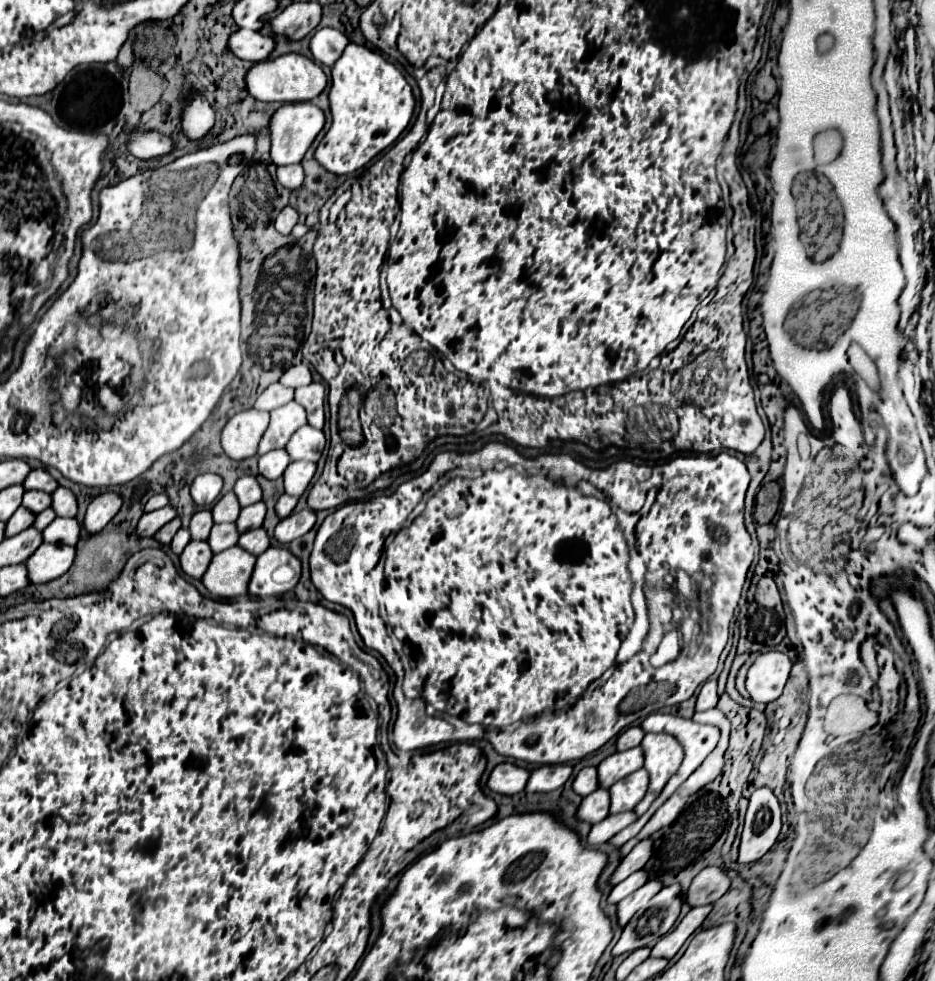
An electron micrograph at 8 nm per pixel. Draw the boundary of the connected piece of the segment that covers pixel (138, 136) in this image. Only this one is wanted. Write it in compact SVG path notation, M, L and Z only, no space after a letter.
M133 132L127 144L129 152L141 160L161 158L173 150L173 140L159 132Z

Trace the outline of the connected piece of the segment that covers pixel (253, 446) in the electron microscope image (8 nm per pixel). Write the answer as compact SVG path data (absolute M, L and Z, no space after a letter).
M249 408L235 414L221 434L225 454L233 460L257 456L257 446L267 426L269 426L269 412Z

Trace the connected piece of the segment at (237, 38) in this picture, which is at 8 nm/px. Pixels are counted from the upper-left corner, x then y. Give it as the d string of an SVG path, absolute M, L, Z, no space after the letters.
M237 30L229 38L229 48L235 56L249 62L261 62L267 60L269 54L275 48L275 40L271 36L265 36L261 32L253 30Z

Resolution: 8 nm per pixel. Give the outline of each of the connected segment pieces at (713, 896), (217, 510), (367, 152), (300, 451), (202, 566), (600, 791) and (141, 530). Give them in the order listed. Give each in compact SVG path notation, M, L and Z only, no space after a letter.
M707 866L703 868L691 882L687 892L687 904L689 906L705 906L717 902L727 890L729 890L729 876L717 868Z
M229 492L213 506L213 520L215 520L215 524L235 522L239 518L239 512L241 512L241 506L237 502L237 496L233 492Z
M353 42L333 66L329 102L333 122L315 150L315 158L333 174L353 174L363 168L399 138L415 110L415 98L403 74L381 54Z
M309 424L301 426L289 440L287 452L291 460L311 460L317 462L325 448L325 434Z
M191 540L181 554L181 568L187 576L201 578L209 566L211 558L213 558L213 552L211 552L211 546L207 542Z
M597 788L593 794L585 796L577 810L577 818L589 824L601 822L607 814L609 814L609 790L605 788Z
M167 504L165 508L159 508L155 512L149 512L149 514L143 514L141 520L139 520L139 526L137 526L137 534L141 538L147 538L147 536L153 536L157 530L161 530L167 522L171 522L173 518L177 516L177 510Z

